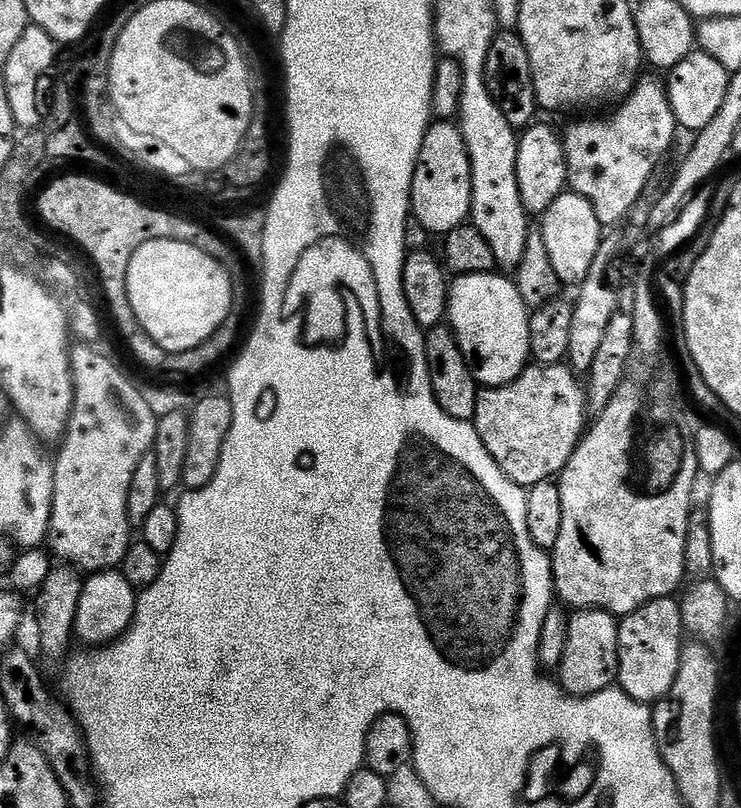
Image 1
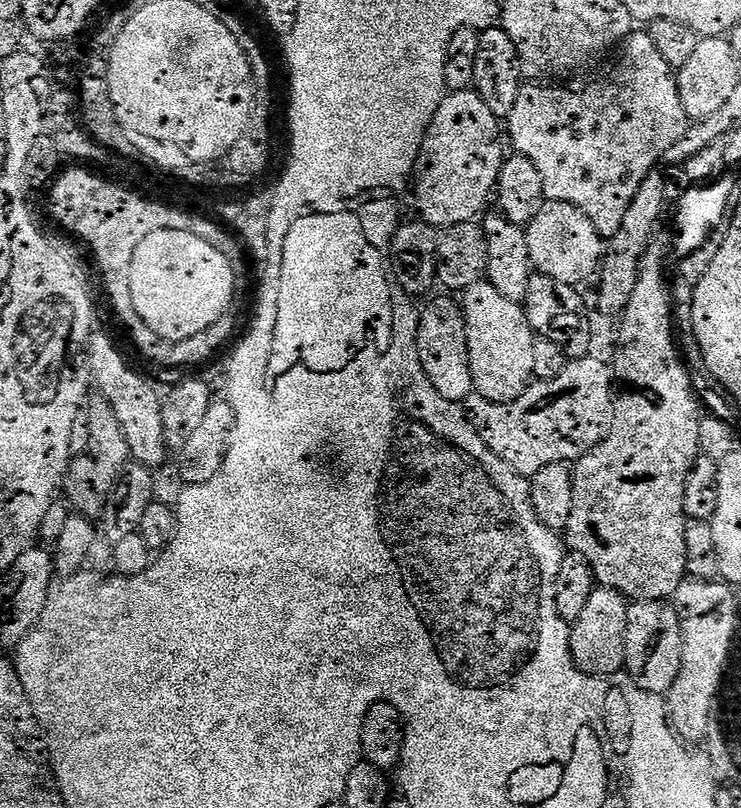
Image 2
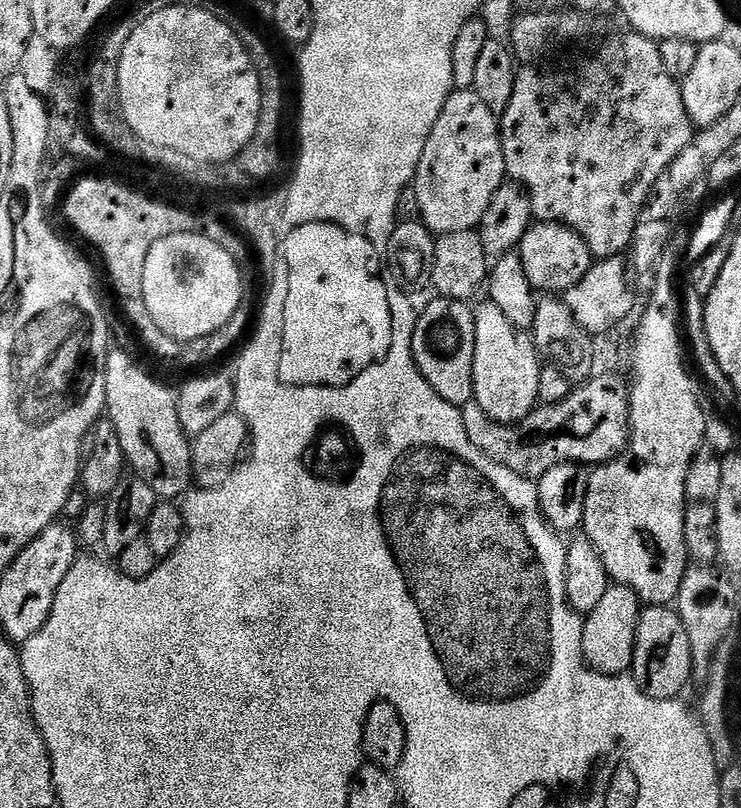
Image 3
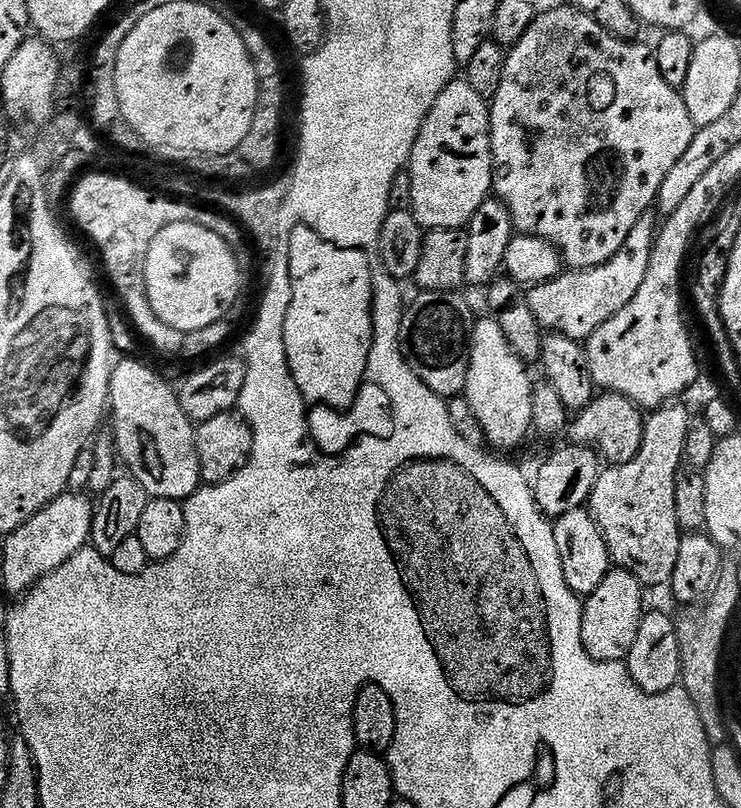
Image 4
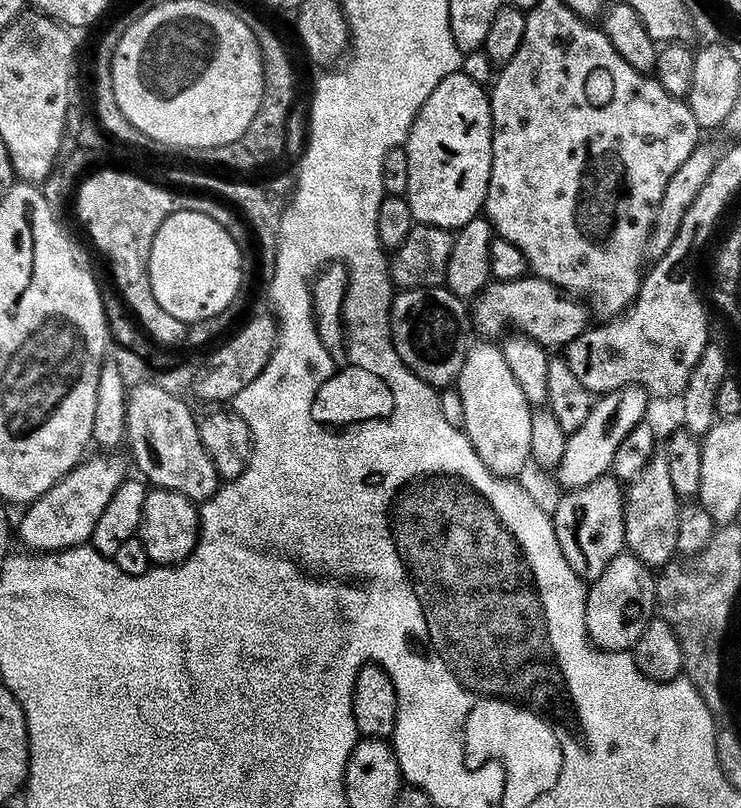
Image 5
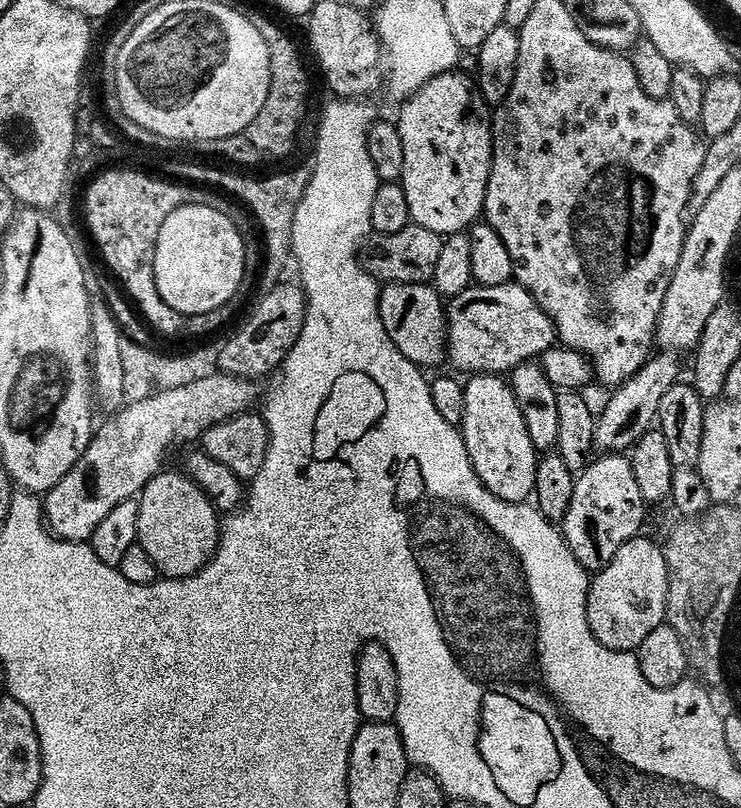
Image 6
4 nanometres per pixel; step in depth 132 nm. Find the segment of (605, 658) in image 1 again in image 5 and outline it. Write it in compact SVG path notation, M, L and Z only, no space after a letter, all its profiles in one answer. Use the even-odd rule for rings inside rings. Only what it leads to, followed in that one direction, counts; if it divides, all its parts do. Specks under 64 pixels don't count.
M631 554L610 562L606 574L588 588L586 626L589 641L602 652L631 653L658 612L658 584L653 569Z

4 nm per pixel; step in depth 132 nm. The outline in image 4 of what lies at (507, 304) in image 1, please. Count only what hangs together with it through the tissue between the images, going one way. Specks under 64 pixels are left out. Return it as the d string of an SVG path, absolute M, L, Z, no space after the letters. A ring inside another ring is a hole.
M491 318L477 319L472 330L472 353L468 363L468 377L462 393L474 418L484 431L484 439L496 448L516 448L528 432L533 431L530 402L532 401L533 377L528 377L529 365L510 350L506 334Z

